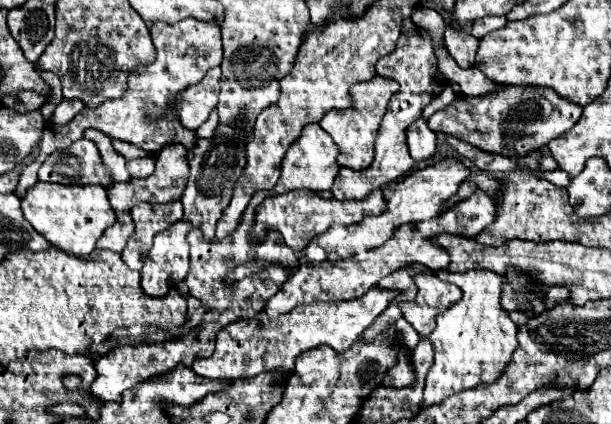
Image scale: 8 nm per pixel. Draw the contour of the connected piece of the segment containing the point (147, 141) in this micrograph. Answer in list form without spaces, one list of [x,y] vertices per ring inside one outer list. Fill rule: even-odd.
[[[182,19],[176,25],[156,21],[150,27],[150,35],[152,35],[152,41],[156,47],[156,59],[154,59],[154,63],[138,65],[134,71],[128,73],[124,97],[104,101],[96,109],[84,107],[64,127],[58,127],[58,125],[46,127],[46,131],[42,135],[42,143],[40,143],[38,161],[28,165],[24,169],[24,173],[20,175],[20,181],[16,187],[18,197],[22,197],[26,193],[26,189],[38,181],[36,169],[42,165],[44,157],[56,149],[66,149],[68,145],[72,145],[76,139],[82,137],[84,129],[88,129],[88,127],[100,129],[102,133],[106,133],[112,139],[130,141],[148,153],[158,153],[168,143],[182,143],[188,149],[192,149],[196,145],[196,141],[198,141],[196,131],[186,129],[180,123],[176,111],[168,105],[168,99],[180,95],[184,89],[188,89],[192,85],[198,85],[210,67],[220,65],[220,61],[222,61],[220,27],[206,23],[206,21],[198,21],[198,19]]]

